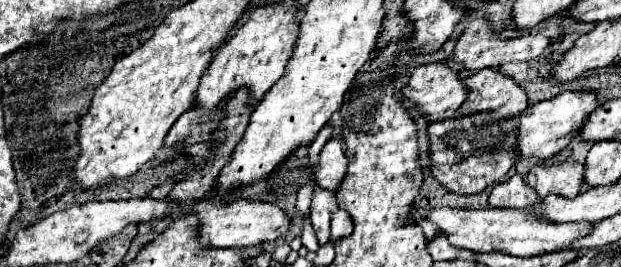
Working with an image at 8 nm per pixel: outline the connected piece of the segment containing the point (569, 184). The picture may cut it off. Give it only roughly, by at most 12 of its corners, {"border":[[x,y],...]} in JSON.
{"border":[[568,157],[534,165],[528,185],[540,199],[548,193],[580,193],[584,165]]}

